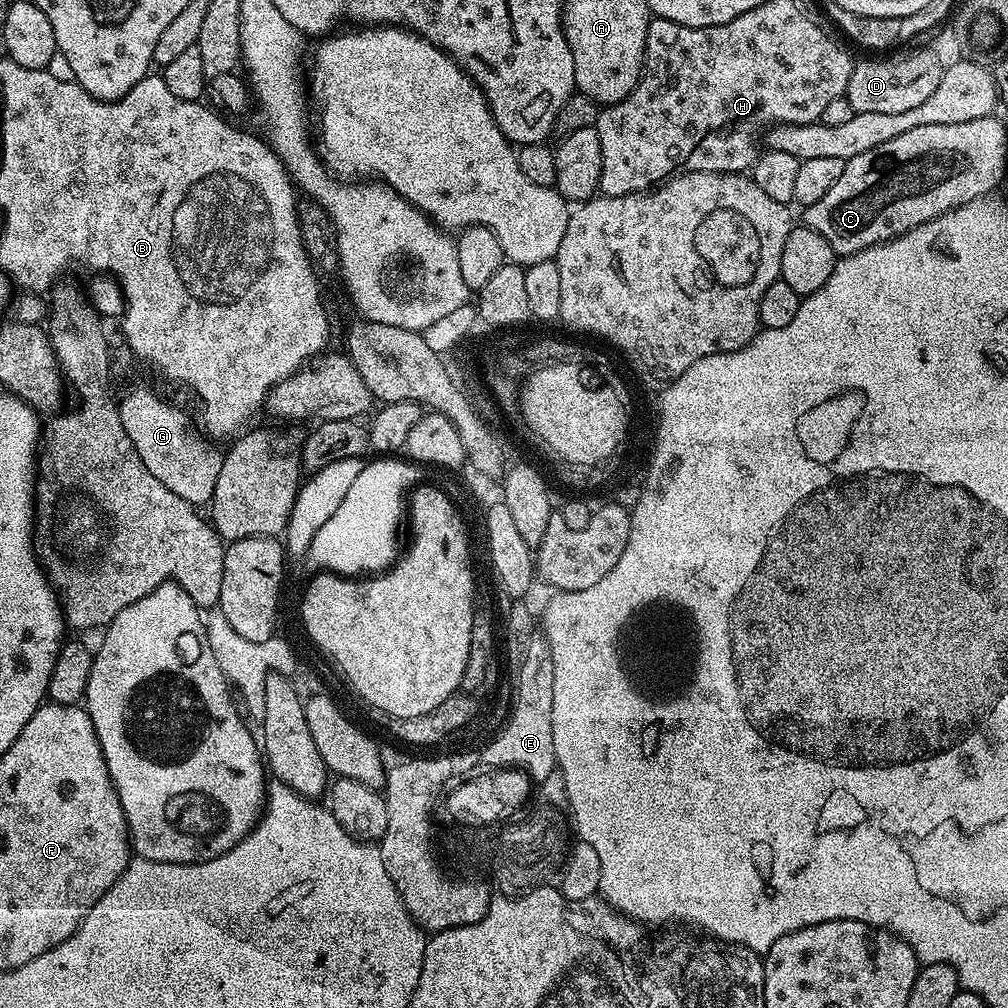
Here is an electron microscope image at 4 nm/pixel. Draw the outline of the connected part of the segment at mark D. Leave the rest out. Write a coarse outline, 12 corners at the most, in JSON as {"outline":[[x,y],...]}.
{"outline":[[932,52],[857,59],[844,91],[862,114],[922,106],[944,73]]}

